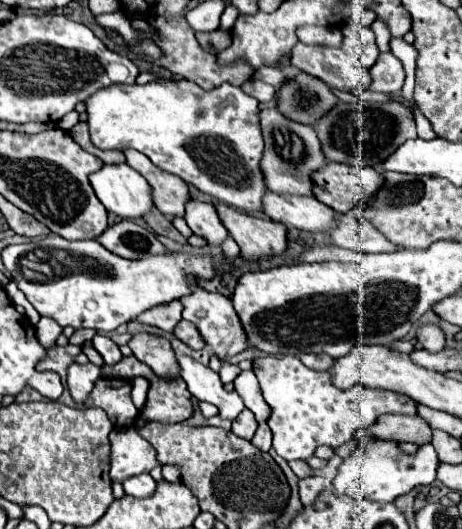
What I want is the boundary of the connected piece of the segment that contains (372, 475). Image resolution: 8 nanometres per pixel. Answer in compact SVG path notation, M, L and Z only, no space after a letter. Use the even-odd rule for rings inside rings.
M373 440L363 442L349 458L343 460L339 472L345 472L347 484L355 486L355 494L367 500L393 502L395 498L435 482L435 472L439 468L439 458L433 444L423 444L415 454L405 454L395 440Z

